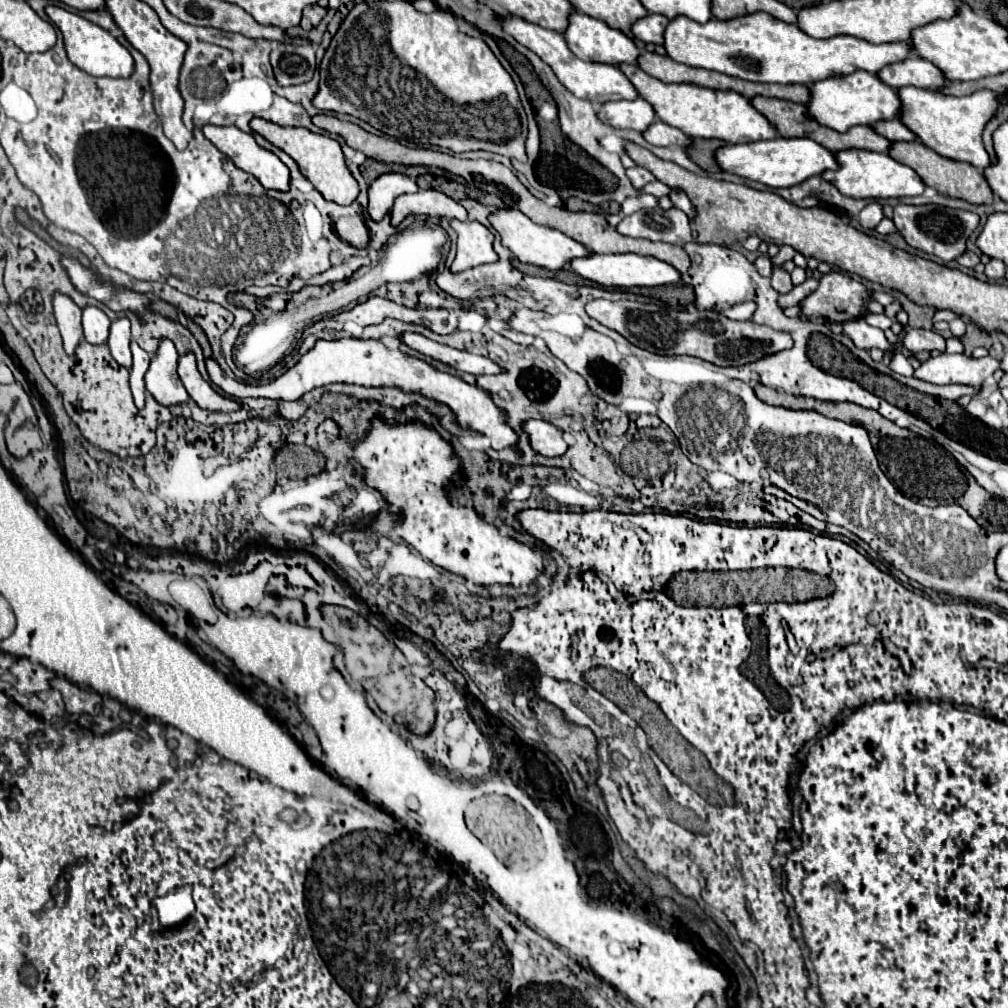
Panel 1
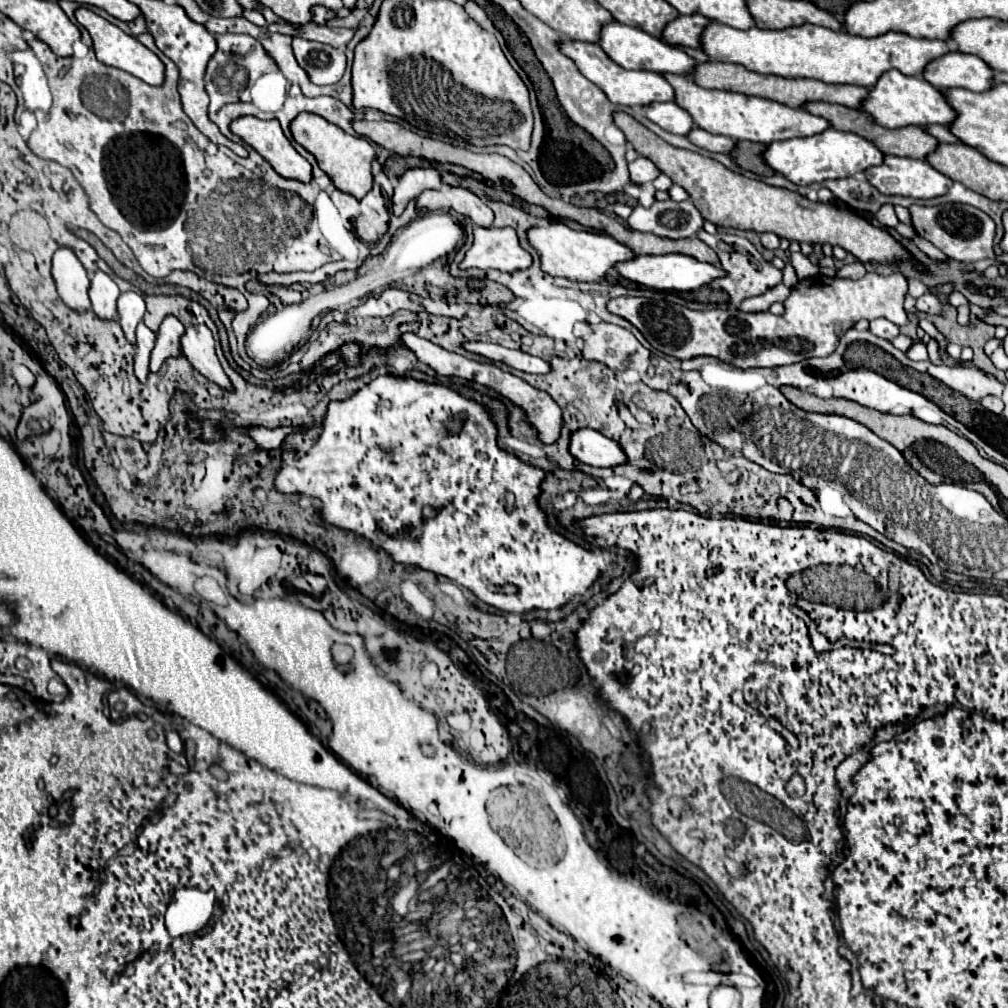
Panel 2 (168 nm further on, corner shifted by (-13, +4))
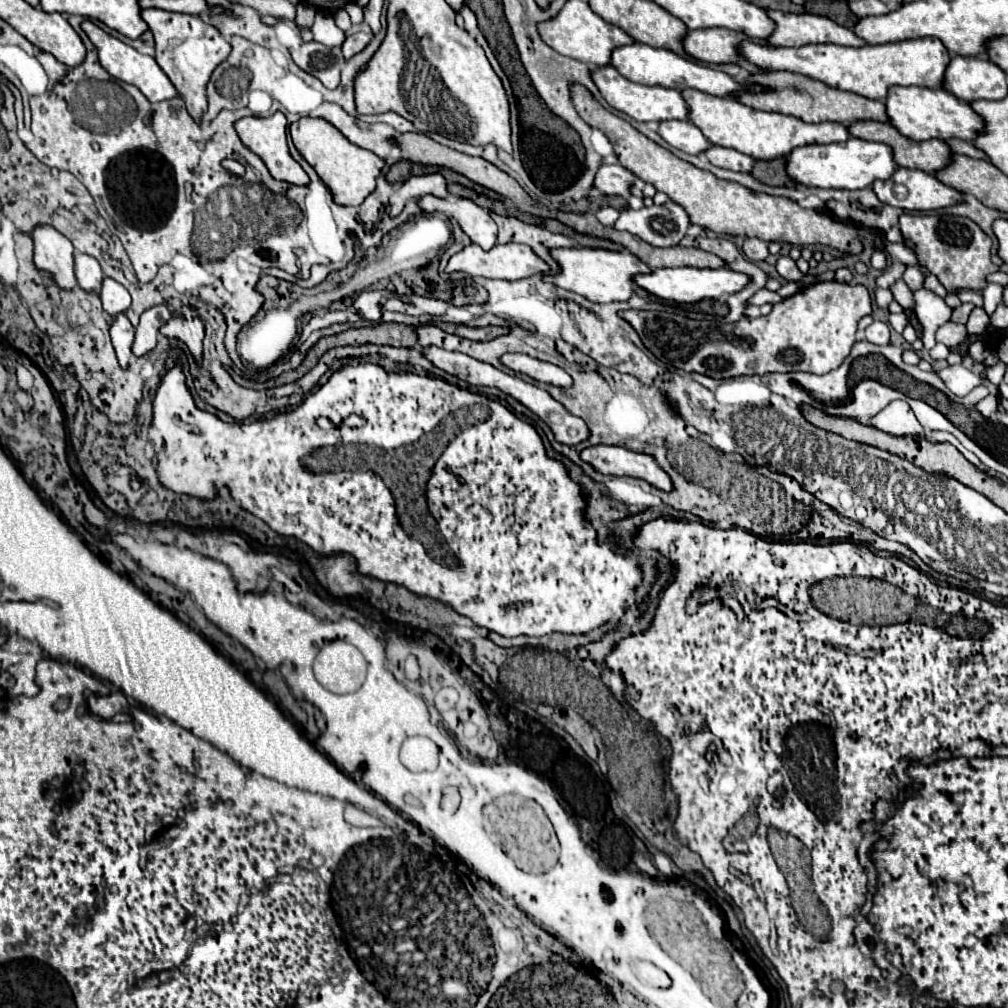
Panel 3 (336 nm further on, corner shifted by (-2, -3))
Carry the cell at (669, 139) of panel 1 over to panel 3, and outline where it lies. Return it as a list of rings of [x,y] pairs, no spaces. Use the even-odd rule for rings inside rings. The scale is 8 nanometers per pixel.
[[[710,147],[706,153],[704,153],[712,165],[716,167],[724,167],[724,169],[730,169],[730,171],[742,171],[742,173],[750,173],[752,167],[754,167],[754,159],[736,151],[736,149],[726,149],[726,147]]]

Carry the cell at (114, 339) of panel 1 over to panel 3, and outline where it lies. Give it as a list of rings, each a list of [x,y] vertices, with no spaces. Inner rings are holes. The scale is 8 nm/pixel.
[[[106,277],[106,279],[102,281],[100,299],[102,299],[104,311],[110,313],[110,315],[124,313],[124,311],[130,307],[130,293],[126,291],[124,285],[120,285],[118,281],[114,281],[114,279],[110,279],[110,277]]]

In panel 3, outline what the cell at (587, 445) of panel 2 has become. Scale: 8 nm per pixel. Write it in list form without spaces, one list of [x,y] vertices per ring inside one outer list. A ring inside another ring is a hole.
[[[596,445],[588,447],[582,453],[582,459],[594,465],[600,473],[604,475],[618,475],[618,477],[636,477],[636,479],[646,479],[650,485],[662,489],[662,491],[672,491],[672,479],[654,463],[652,455],[646,453],[636,453],[626,447],[608,447],[608,445]]]

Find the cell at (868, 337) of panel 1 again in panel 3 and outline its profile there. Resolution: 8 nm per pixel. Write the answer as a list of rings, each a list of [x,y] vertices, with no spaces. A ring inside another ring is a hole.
[[[874,321],[872,325],[866,327],[866,339],[870,343],[876,343],[876,345],[888,345],[890,341],[890,327],[882,321]]]

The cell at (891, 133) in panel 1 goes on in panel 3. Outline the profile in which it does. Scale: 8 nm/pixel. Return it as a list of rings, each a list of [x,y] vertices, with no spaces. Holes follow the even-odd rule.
[[[950,139],[948,141],[950,149],[954,153],[960,153],[960,155],[968,155],[968,157],[974,157],[974,159],[986,159],[986,153],[980,151],[978,147],[974,147],[974,143],[970,141],[962,141],[962,139]]]

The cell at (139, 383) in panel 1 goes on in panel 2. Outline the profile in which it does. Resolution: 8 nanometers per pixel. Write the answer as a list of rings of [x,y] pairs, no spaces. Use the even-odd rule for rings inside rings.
[[[143,322],[137,326],[137,342],[135,342],[135,376],[141,384],[147,382],[149,374],[149,358],[155,348],[155,332],[151,332]]]

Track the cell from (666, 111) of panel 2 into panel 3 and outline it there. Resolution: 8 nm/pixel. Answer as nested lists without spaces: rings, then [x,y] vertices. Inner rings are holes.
[[[662,121],[658,133],[666,143],[688,155],[702,155],[712,147],[710,139],[692,121]]]

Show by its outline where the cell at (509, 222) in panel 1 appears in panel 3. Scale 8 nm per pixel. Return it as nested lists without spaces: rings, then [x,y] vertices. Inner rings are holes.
[[[554,249],[552,255],[562,265],[562,273],[556,277],[546,277],[546,281],[574,291],[594,303],[614,303],[614,301],[628,301],[636,291],[634,277],[638,273],[650,273],[652,269],[642,263],[630,251],[606,251],[606,249]]]

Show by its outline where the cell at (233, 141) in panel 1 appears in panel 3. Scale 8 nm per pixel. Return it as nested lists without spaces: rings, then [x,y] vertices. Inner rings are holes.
[[[274,113],[272,117],[244,117],[240,121],[236,121],[236,131],[242,139],[242,143],[254,151],[270,169],[274,179],[280,181],[288,181],[292,185],[308,185],[310,177],[306,175],[306,171],[300,167],[300,163],[296,163],[288,151],[288,143],[286,143],[286,117],[284,113]]]

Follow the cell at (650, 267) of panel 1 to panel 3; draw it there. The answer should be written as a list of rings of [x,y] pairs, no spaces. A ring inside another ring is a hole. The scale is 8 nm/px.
[[[676,267],[676,269],[656,269],[648,275],[636,275],[636,283],[648,293],[676,303],[698,303],[700,299],[720,299],[742,291],[750,285],[746,273],[736,273],[730,267],[722,269],[696,269],[696,267]]]

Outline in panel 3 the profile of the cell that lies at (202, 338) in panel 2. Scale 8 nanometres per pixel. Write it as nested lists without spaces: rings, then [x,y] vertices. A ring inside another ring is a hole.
[[[172,315],[172,319],[160,331],[166,337],[182,339],[188,345],[196,363],[200,365],[200,361],[202,361],[202,339],[204,339],[204,323],[200,321],[200,317],[184,319],[180,315]]]

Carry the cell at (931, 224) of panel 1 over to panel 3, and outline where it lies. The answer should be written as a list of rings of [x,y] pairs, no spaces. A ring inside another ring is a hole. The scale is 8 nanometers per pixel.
[[[902,215],[900,217],[900,231],[904,237],[904,243],[914,251],[918,263],[922,267],[926,267],[930,273],[934,273],[940,283],[950,291],[958,291],[958,289],[972,289],[972,291],[982,291],[988,281],[986,277],[990,273],[1000,271],[1000,267],[996,267],[990,259],[990,249],[992,249],[992,239],[970,219],[966,217],[956,217],[956,215]]]

